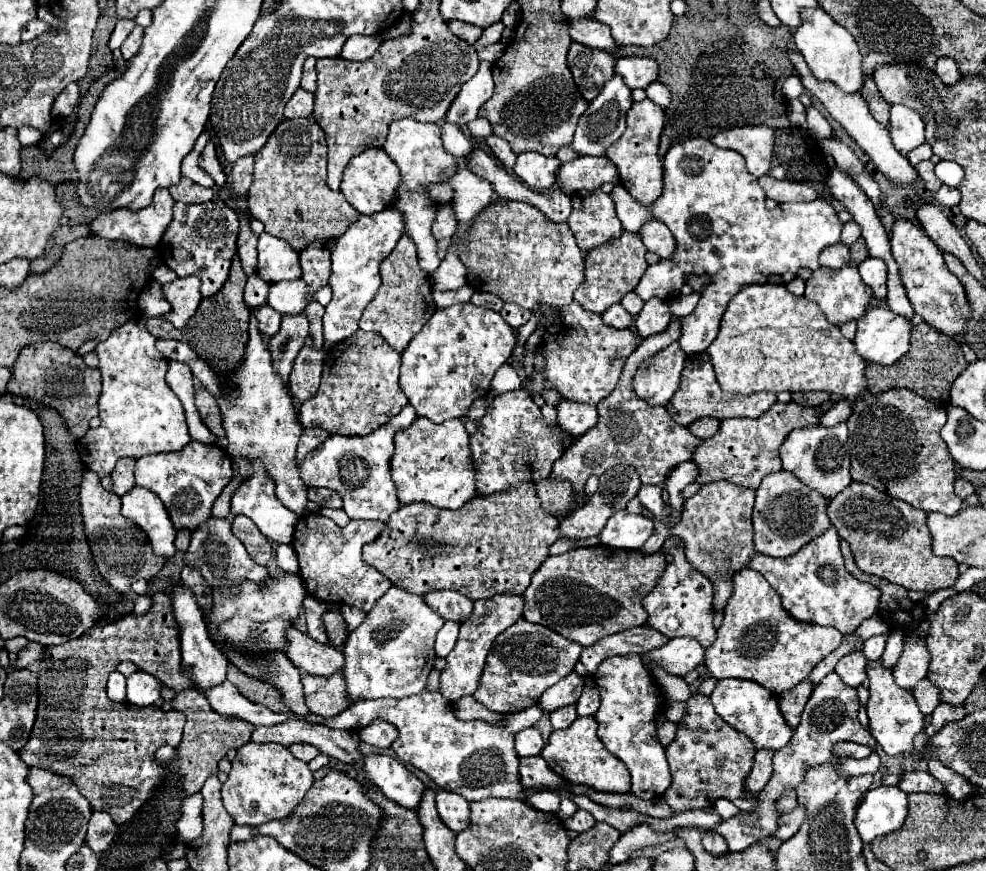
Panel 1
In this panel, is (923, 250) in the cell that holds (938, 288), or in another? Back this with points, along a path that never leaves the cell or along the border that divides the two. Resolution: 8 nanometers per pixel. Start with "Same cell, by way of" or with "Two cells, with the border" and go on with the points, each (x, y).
Same cell, by way of (934, 268)

